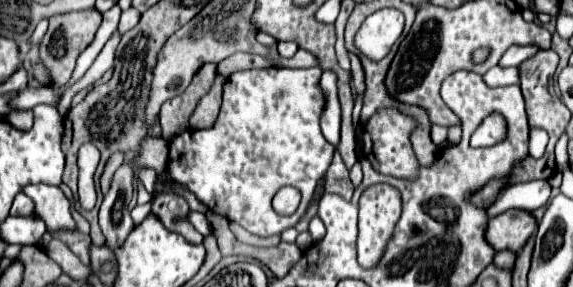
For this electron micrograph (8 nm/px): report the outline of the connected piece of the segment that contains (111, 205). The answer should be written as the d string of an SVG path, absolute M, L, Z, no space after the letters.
M122 164L114 174L112 188L104 196L104 202L100 206L100 228L106 238L106 248L110 248L112 252L116 252L124 244L126 236L134 228L128 208L128 202L132 198L132 180L132 166Z

